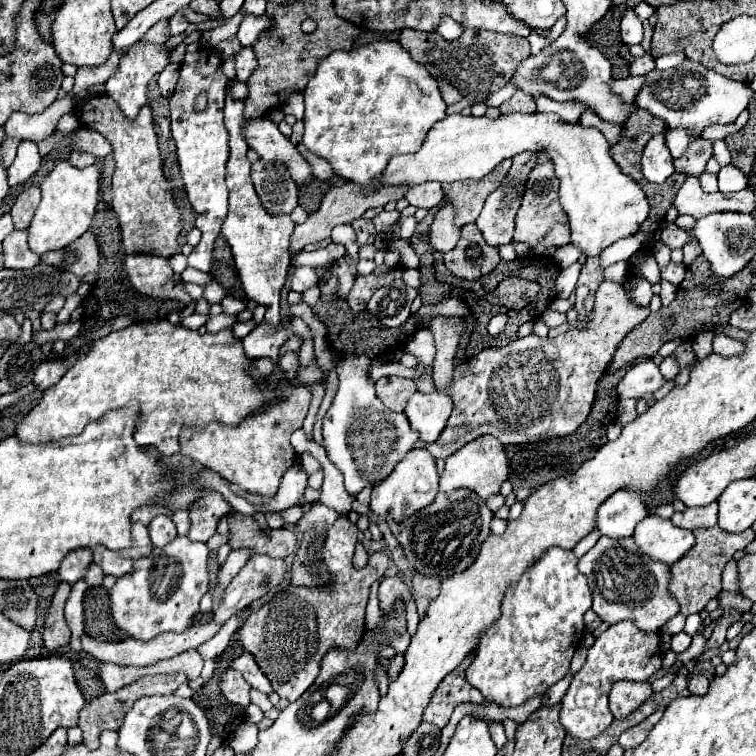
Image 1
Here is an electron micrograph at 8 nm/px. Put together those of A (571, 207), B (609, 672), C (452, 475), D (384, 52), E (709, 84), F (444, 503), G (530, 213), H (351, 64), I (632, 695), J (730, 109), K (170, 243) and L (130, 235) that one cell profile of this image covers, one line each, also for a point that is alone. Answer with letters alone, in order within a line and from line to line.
A
B
C
D H
E J
F
G
I
K L

